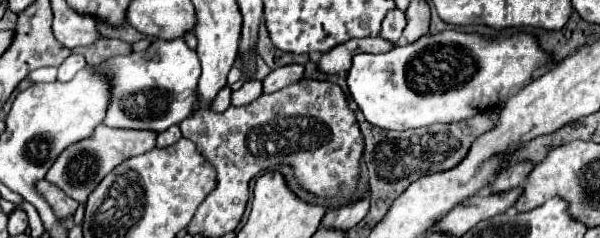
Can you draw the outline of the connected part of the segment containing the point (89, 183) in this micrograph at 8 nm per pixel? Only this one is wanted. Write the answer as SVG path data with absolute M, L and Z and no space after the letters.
M98 125L94 129L92 137L86 137L84 141L76 141L74 145L66 147L60 153L60 157L54 161L54 165L46 173L46 181L54 183L58 189L68 193L78 203L86 203L88 195L100 185L100 181L102 181L102 177L106 177L106 173L112 173L112 169L116 165L120 165L122 161L154 149L154 145L156 145L156 133L152 133L152 131L112 129L106 125Z

